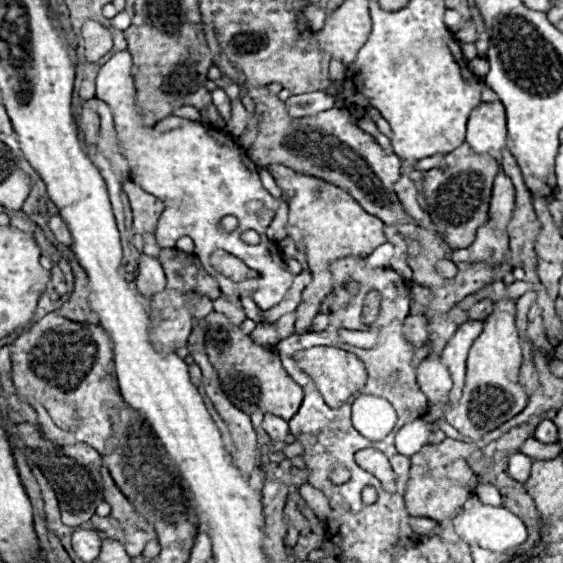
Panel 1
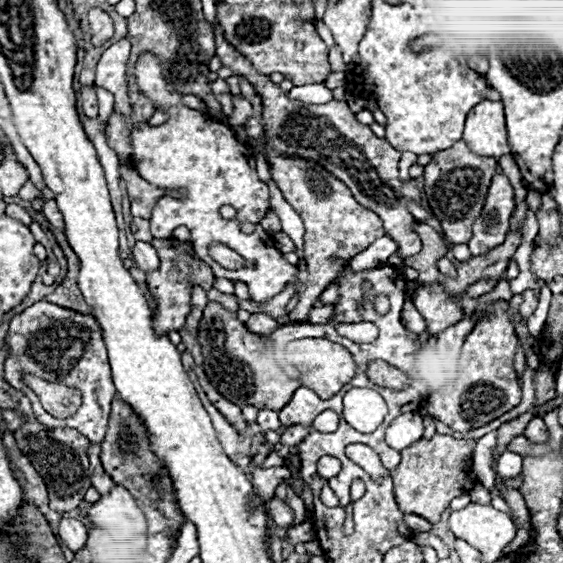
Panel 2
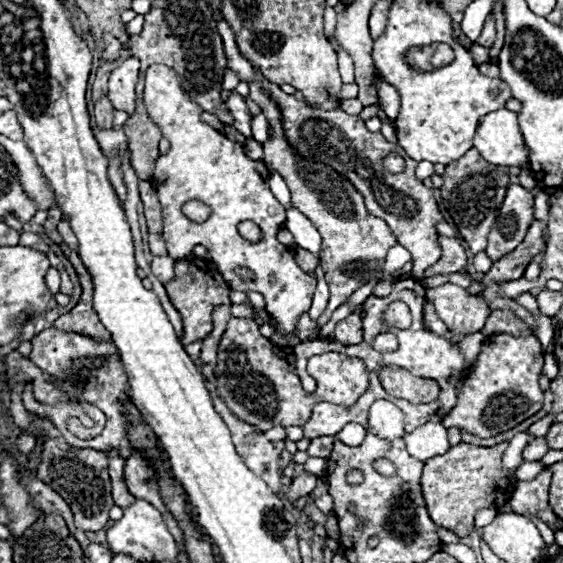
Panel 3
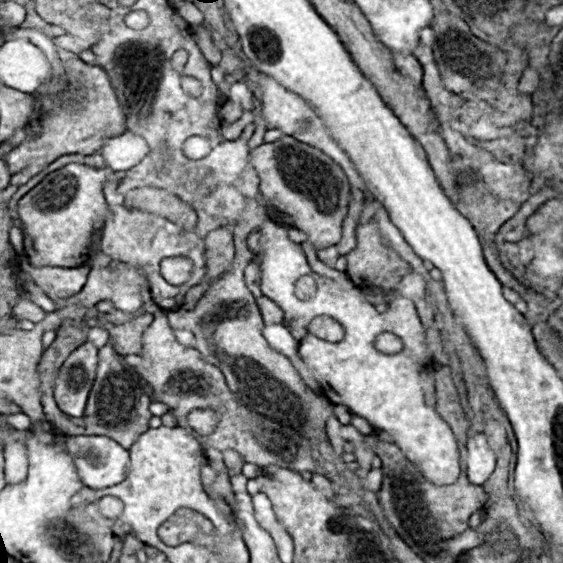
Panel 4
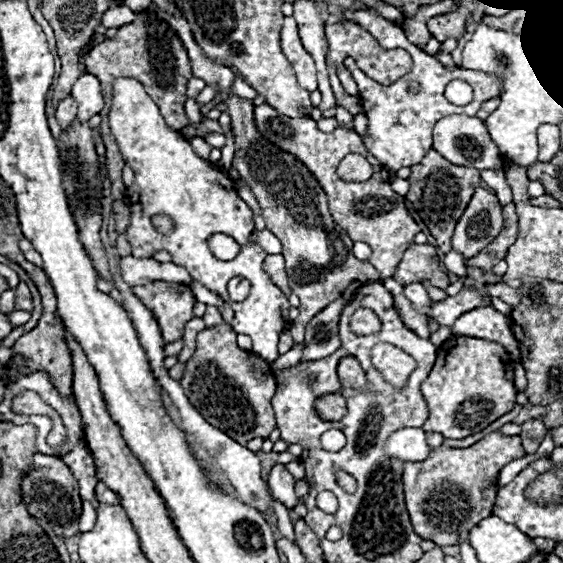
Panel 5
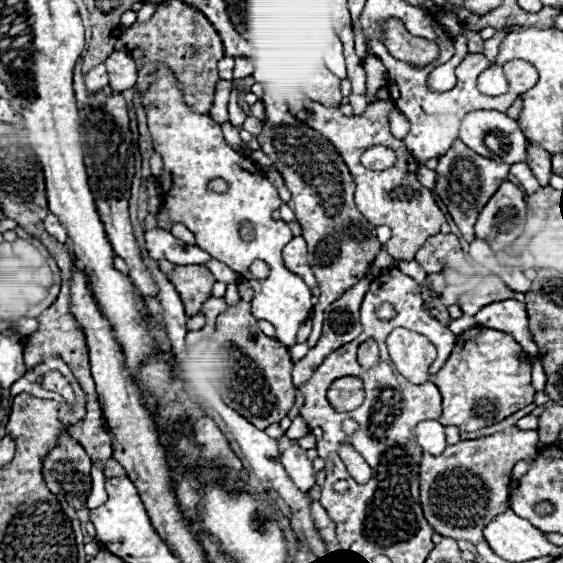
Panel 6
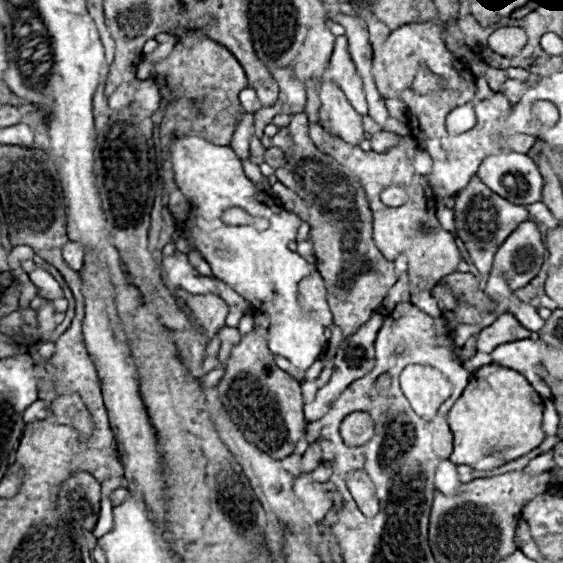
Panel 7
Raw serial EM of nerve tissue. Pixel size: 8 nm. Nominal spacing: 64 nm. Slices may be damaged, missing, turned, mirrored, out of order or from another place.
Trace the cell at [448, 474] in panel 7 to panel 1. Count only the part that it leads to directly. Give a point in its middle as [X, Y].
[410, 440]

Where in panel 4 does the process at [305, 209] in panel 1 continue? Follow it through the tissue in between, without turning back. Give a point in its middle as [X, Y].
[227, 323]

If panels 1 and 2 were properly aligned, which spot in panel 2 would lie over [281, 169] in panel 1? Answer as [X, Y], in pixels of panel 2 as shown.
[278, 161]

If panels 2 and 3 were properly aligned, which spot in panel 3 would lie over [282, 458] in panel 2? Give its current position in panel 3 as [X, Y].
[305, 472]

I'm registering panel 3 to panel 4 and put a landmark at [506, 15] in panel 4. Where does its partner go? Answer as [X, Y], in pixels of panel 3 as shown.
[32, 517]

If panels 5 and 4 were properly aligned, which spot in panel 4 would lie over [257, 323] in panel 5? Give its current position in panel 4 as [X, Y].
[282, 256]

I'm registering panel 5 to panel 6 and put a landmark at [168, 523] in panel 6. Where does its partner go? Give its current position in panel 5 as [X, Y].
[157, 543]

